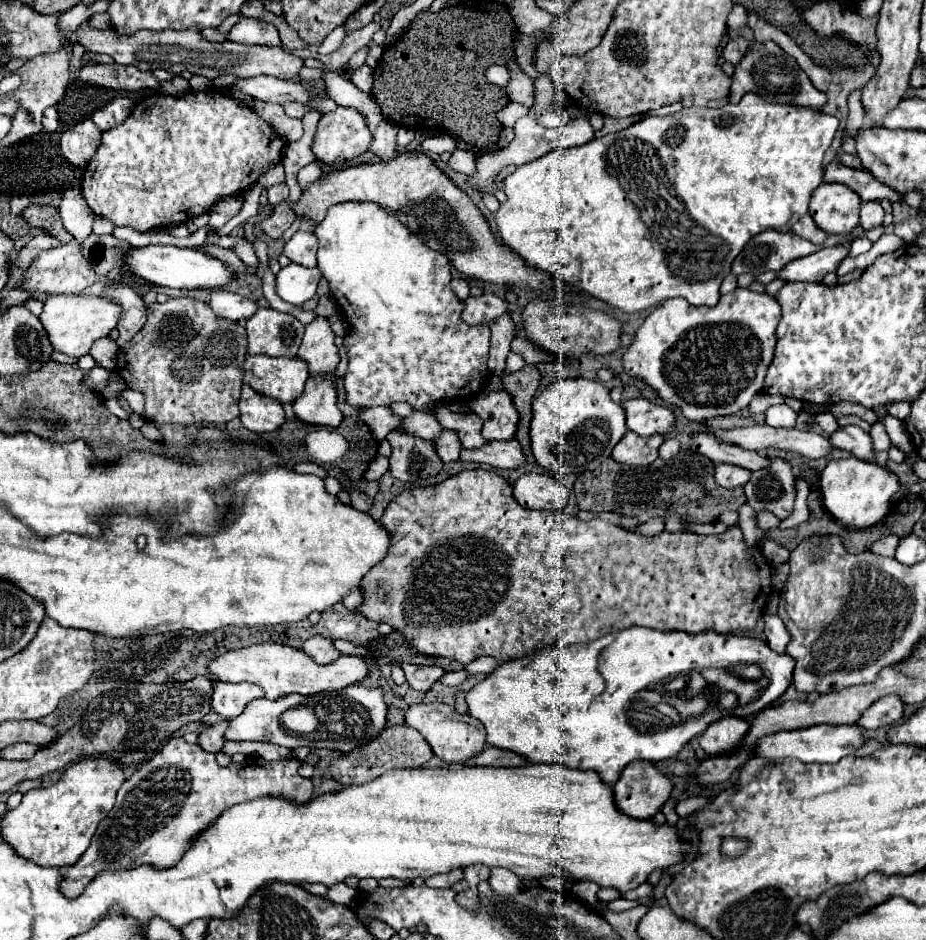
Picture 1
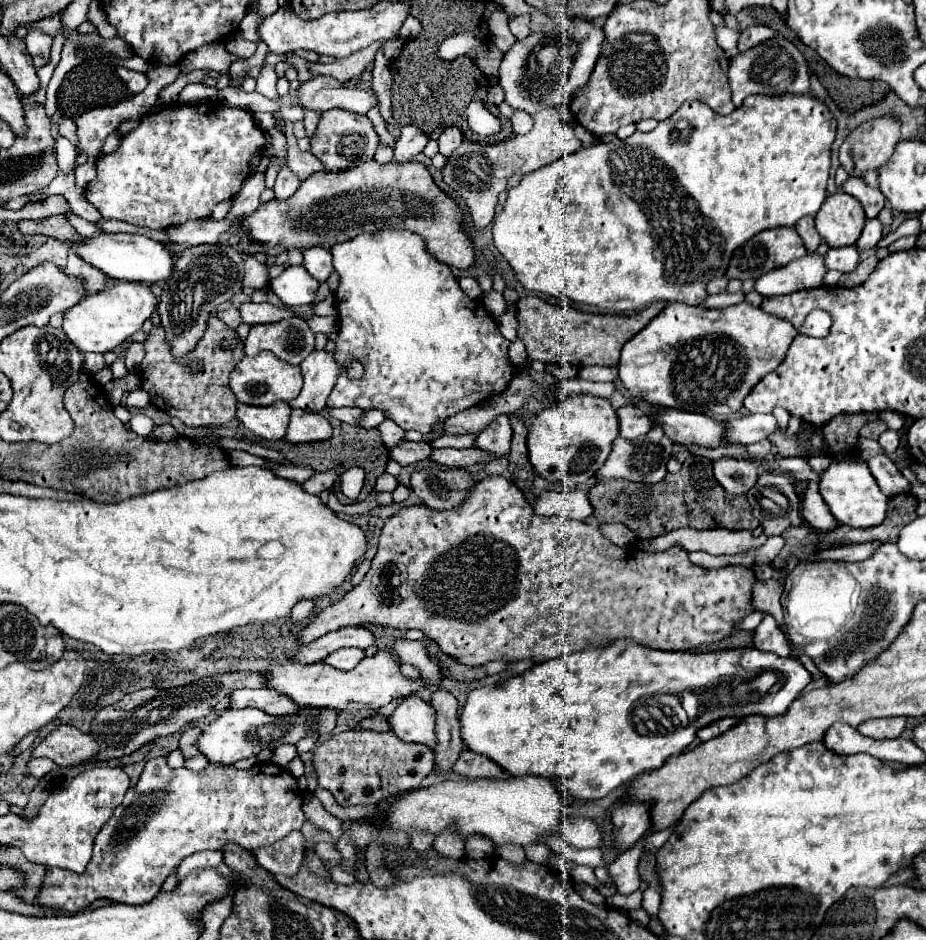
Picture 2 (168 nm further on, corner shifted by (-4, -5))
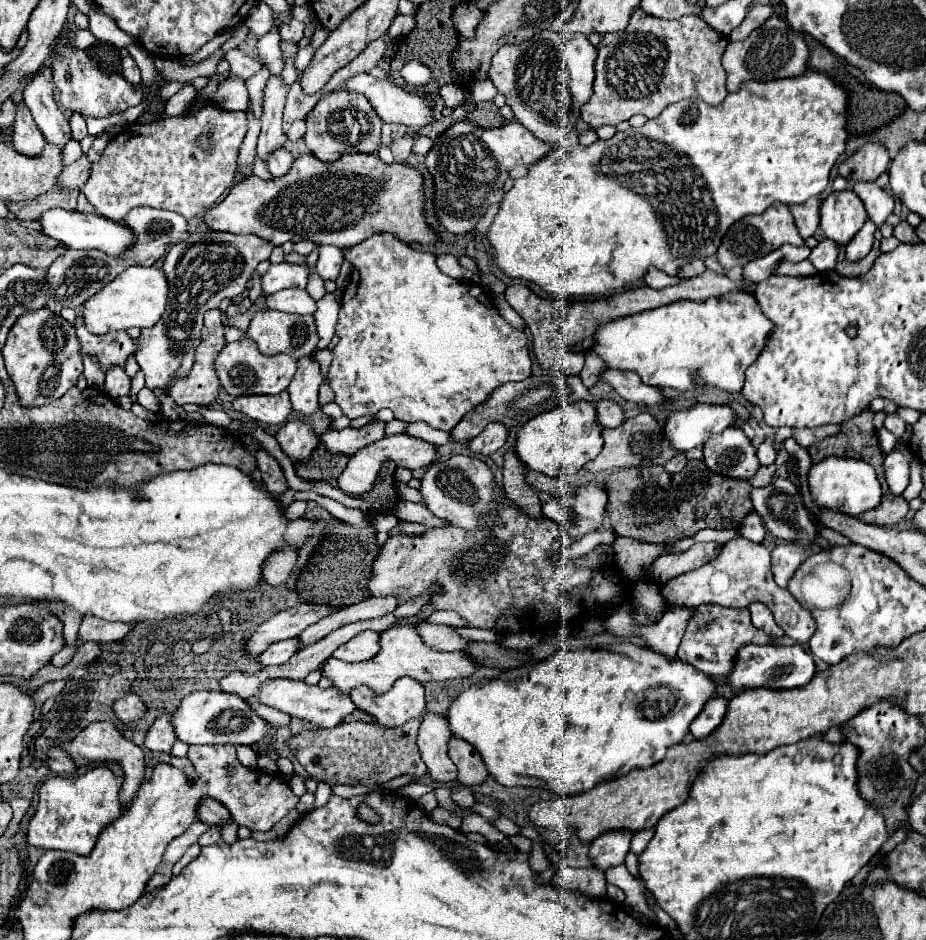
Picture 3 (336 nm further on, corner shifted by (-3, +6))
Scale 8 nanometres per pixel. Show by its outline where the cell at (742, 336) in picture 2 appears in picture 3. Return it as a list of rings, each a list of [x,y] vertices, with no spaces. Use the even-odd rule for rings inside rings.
[[[732,291],[718,297],[708,297],[704,301],[676,301],[662,305],[644,313],[634,313],[632,317],[620,317],[616,321],[606,321],[596,327],[596,345],[592,353],[598,355],[608,367],[634,371],[646,385],[654,387],[674,387],[678,391],[700,389],[704,385],[720,387],[726,391],[740,391],[744,385],[744,371],[756,361],[770,333],[770,319],[764,317],[756,297],[748,291]]]

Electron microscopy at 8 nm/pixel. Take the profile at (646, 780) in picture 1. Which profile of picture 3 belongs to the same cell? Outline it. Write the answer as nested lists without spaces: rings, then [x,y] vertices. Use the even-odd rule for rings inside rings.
[[[614,831],[614,833],[600,835],[590,845],[590,851],[588,851],[592,867],[606,871],[616,865],[622,865],[626,853],[630,851],[630,839],[632,839],[630,831]]]

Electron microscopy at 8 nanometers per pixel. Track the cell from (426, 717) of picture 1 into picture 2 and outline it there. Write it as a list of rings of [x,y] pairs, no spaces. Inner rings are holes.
[[[407,696],[389,716],[389,724],[391,730],[405,742],[419,742],[429,748],[435,748],[437,744],[433,706],[421,698]]]

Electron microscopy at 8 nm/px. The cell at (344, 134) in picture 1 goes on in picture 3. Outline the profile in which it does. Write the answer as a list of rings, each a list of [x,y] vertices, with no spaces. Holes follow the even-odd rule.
[[[332,91],[324,95],[318,105],[306,115],[306,147],[320,159],[320,161],[336,161],[340,155],[346,153],[374,153],[380,149],[380,133],[382,133],[382,119],[372,109],[370,101],[352,91]]]

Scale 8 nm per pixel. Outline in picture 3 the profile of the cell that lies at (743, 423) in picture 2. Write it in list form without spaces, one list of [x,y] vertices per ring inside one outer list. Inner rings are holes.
[[[696,403],[690,409],[674,411],[668,415],[664,425],[664,437],[670,441],[672,449],[688,451],[702,447],[704,441],[726,427],[736,423],[736,415],[728,405]]]

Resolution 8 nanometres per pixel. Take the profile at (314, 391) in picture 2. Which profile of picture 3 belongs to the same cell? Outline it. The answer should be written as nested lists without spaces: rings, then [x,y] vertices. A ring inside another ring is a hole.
[[[304,357],[298,361],[298,371],[288,385],[292,407],[298,415],[310,417],[318,405],[318,389],[322,383],[320,365],[312,357]]]

